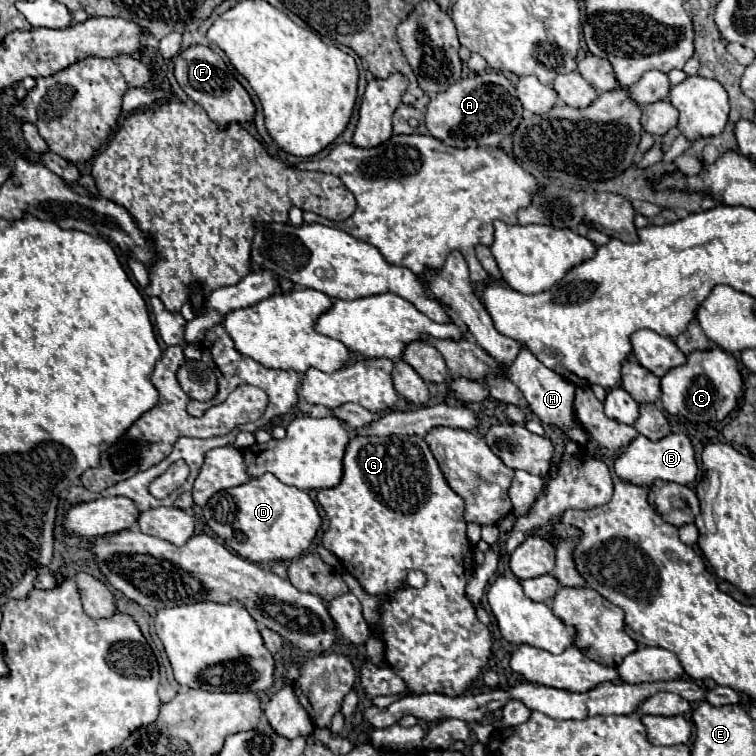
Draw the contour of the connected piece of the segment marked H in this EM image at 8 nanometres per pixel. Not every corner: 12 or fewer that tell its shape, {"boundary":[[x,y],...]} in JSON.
{"boundary":[[520,344],[508,376],[530,410],[580,446],[574,390]]}

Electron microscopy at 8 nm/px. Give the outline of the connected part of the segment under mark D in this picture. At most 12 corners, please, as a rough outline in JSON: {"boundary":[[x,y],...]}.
{"boundary":[[274,474],[202,508],[256,564],[302,556],[322,526],[314,500]]}

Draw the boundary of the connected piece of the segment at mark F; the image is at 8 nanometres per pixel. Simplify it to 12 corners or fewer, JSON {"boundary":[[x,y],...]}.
{"boundary":[[208,46],[174,60],[182,90],[220,126],[248,124],[254,104]]}

